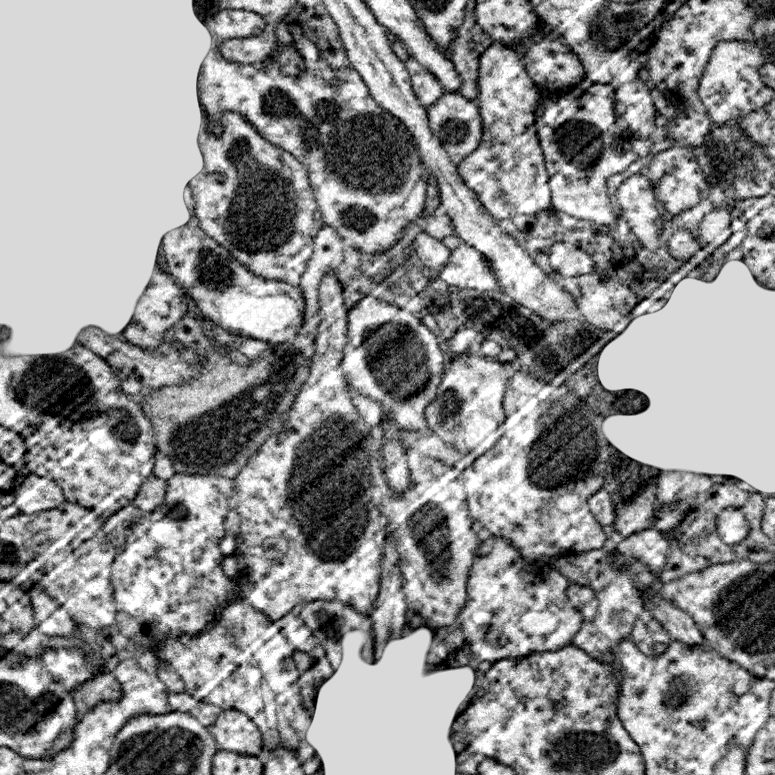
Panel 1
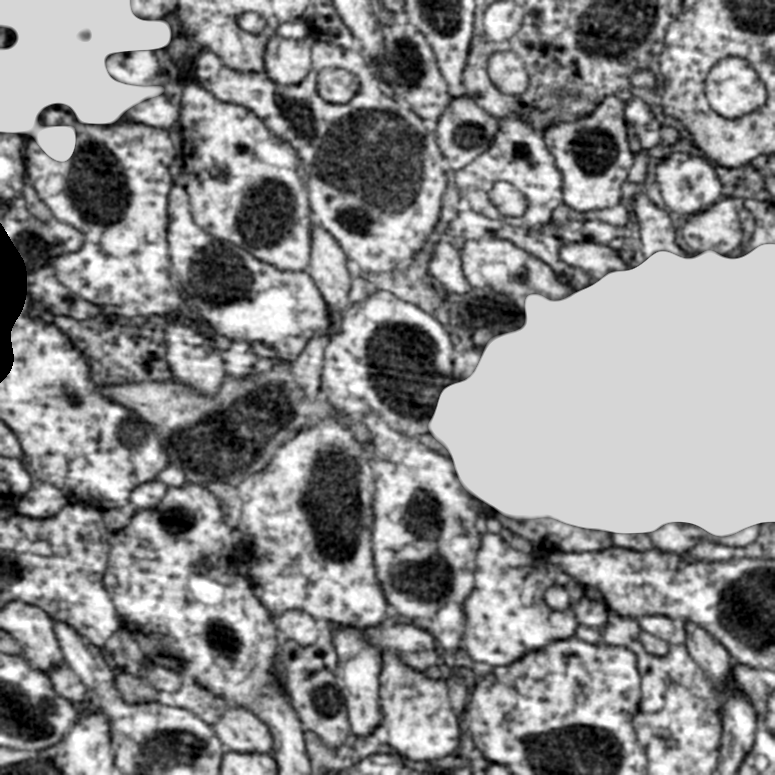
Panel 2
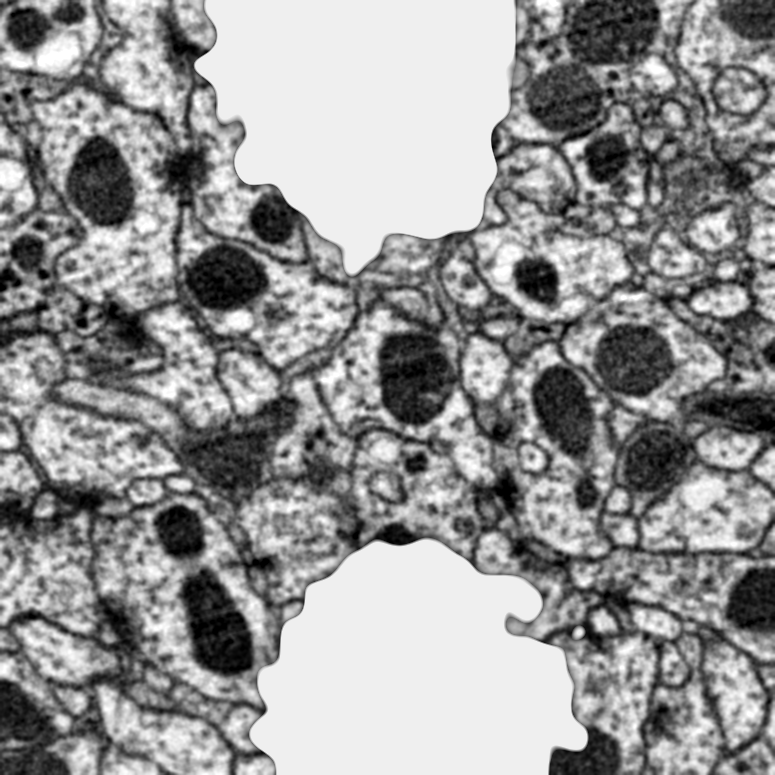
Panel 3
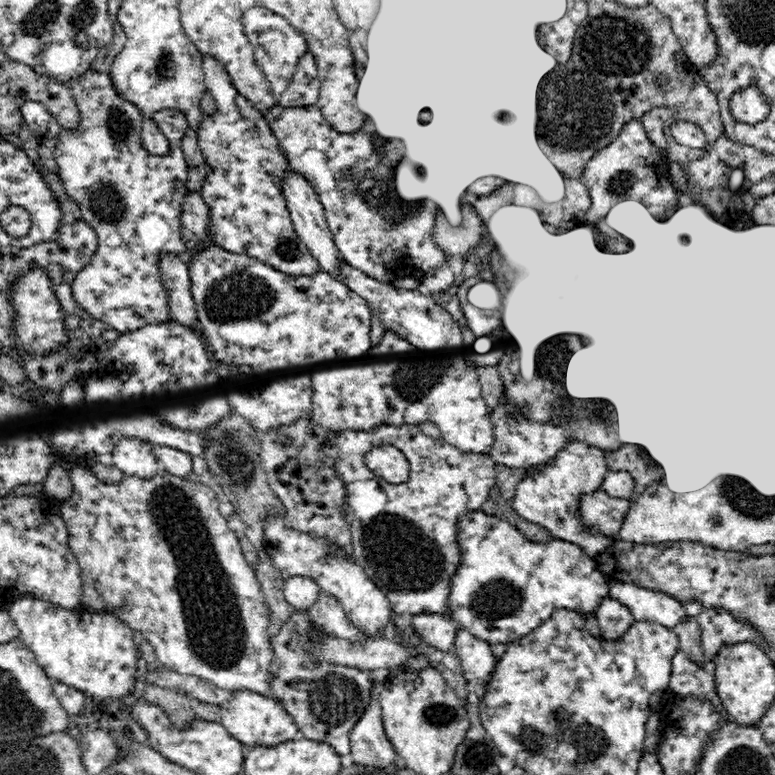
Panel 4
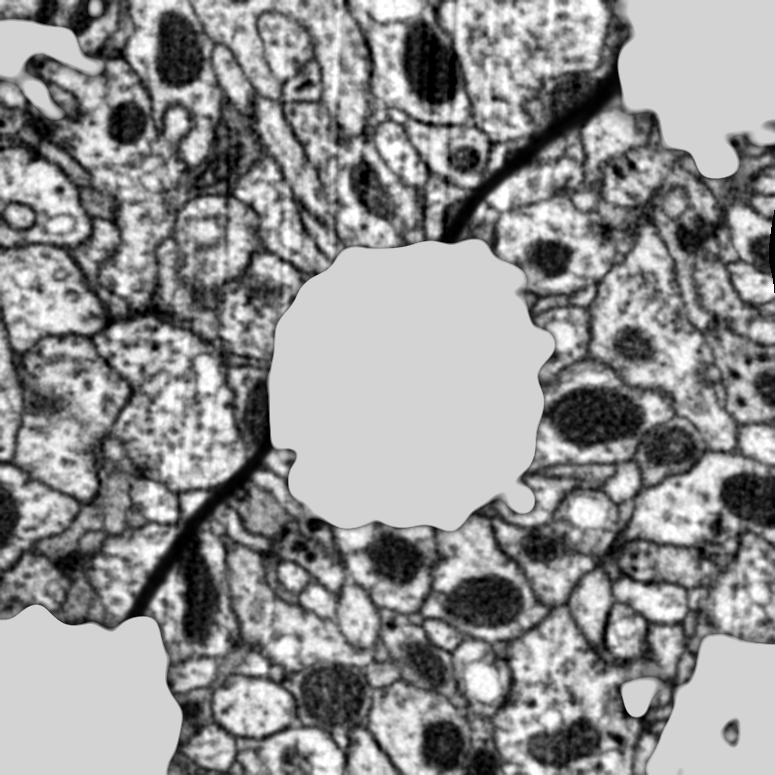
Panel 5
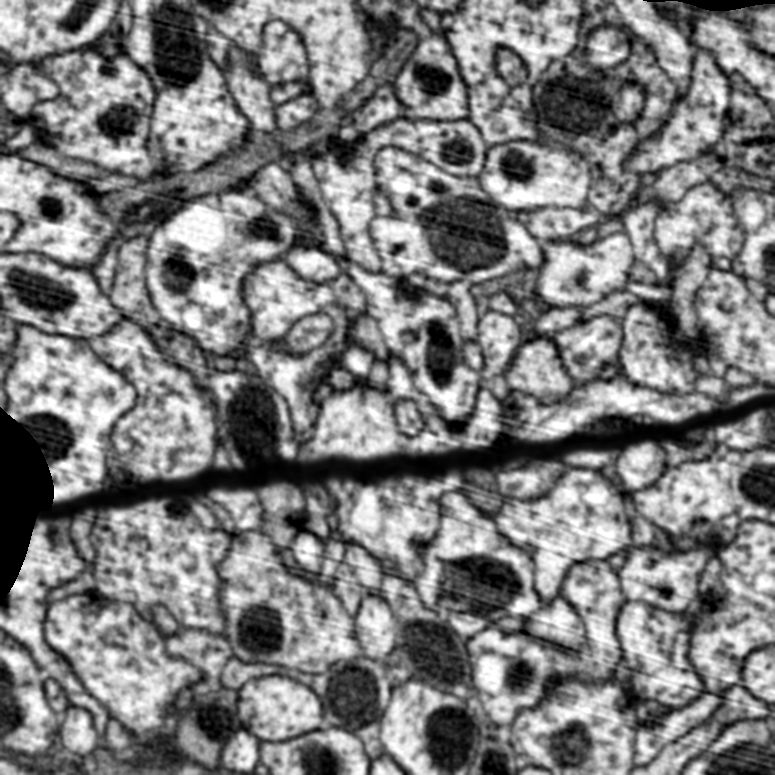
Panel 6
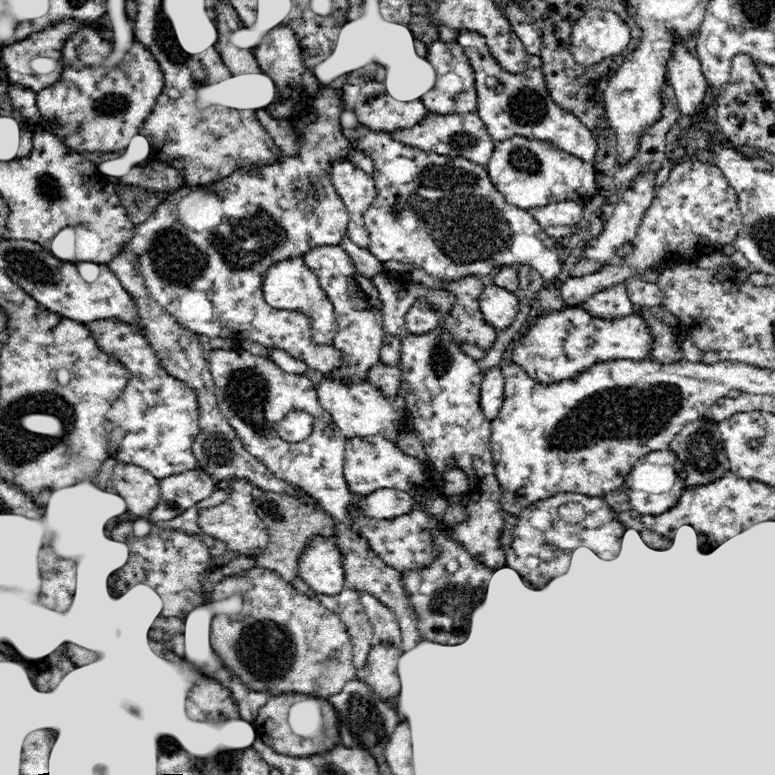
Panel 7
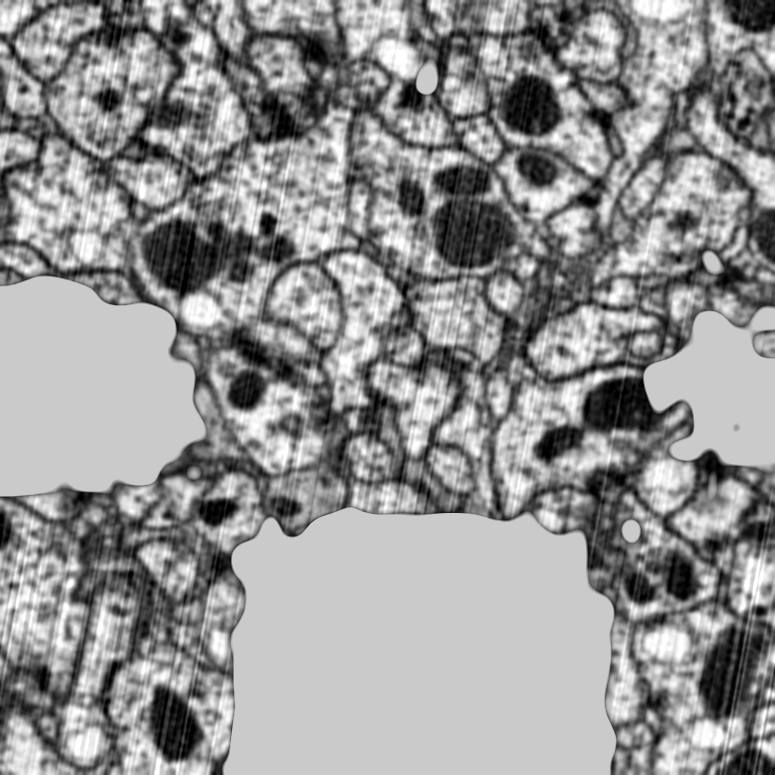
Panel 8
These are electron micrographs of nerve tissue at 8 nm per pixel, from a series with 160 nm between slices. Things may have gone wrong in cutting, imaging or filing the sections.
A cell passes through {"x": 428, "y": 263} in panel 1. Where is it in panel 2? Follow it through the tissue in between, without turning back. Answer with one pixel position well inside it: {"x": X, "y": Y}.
{"x": 447, "y": 267}

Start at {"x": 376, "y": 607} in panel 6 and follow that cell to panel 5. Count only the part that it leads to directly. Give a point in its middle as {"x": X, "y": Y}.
{"x": 358, "y": 618}

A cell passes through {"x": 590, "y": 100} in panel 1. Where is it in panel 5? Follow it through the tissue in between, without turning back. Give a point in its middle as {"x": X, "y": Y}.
{"x": 625, "y": 122}

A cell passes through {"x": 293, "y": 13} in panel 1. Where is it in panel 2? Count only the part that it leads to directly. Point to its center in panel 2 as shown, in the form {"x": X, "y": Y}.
{"x": 324, "y": 24}

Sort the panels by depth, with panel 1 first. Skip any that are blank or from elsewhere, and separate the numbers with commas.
1, 2, 3, 4, 5, 6, 7, 8

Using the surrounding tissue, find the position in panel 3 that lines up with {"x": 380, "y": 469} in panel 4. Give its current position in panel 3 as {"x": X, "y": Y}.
{"x": 385, "y": 486}

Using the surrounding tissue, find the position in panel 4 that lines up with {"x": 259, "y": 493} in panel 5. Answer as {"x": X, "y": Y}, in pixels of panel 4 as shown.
{"x": 268, "y": 488}

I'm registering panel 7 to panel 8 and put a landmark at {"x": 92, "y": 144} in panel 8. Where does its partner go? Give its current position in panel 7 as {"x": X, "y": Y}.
{"x": 92, "y": 144}

